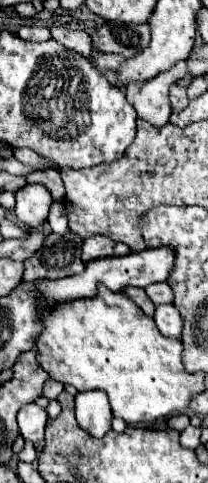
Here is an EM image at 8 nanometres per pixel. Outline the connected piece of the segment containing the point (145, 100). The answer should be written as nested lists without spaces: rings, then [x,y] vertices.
[[[178,61],[166,73],[150,79],[150,81],[130,81],[126,85],[126,99],[134,105],[138,117],[146,119],[154,127],[162,127],[168,123],[172,109],[168,91],[174,81],[186,77],[186,61]]]

